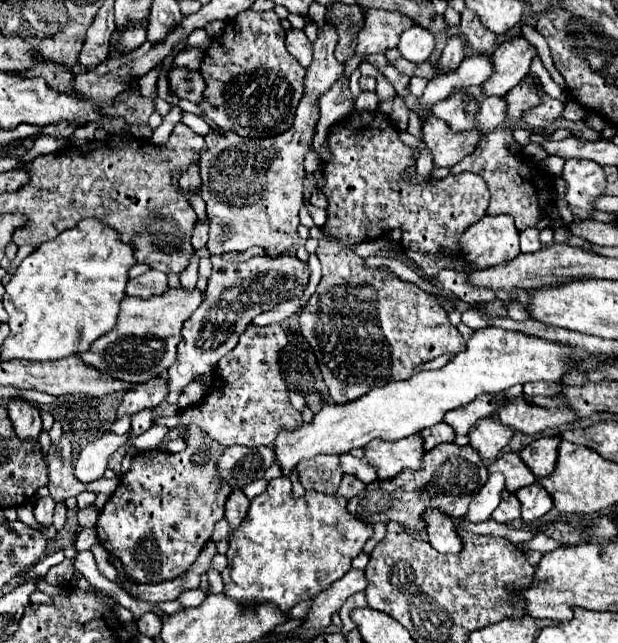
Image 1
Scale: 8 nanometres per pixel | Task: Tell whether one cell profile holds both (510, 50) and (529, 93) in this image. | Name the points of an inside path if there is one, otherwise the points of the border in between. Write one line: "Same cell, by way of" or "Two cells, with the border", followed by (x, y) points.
Two cells, with the border (502, 97), (506, 96), (513, 88), (516, 88), (528, 75), (530, 75), (530, 73)

